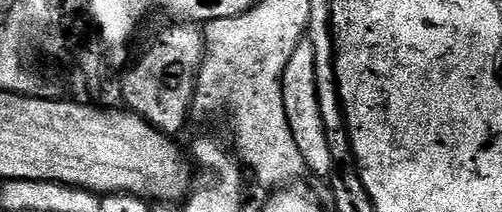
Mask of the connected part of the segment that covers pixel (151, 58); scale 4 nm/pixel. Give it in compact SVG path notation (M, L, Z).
M177 21L165 27L157 40L137 59L137 64L121 83L124 106L134 115L140 115L155 129L167 136L177 137L185 127L185 118L191 115L193 91L197 87L197 71L205 53L205 40L196 26Z

